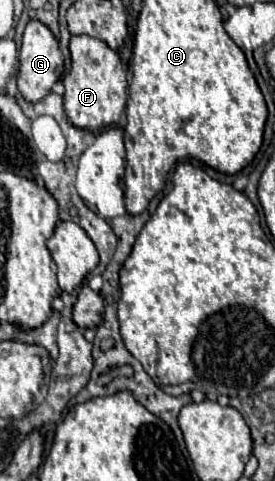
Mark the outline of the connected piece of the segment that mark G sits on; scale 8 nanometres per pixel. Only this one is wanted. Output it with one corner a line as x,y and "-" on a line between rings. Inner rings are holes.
30,20
24,30
22,46
20,46
20,70
18,70
18,90
24,96
26,102
40,102
46,98
54,86
64,74
64,54
58,48
58,40
50,32
48,26
44,26
38,20

